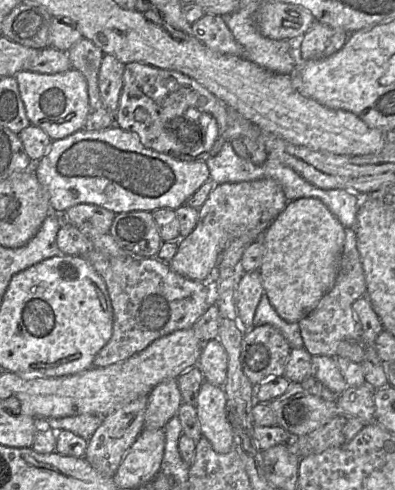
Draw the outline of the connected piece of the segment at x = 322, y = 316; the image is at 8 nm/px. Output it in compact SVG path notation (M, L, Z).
M353 227L345 228L345 241L340 259L340 267L333 288L323 296L309 314L298 321L304 348L313 356L337 358L337 348L341 341L353 339L360 341L362 327L356 319L352 304L367 292L362 261L357 249L357 237Z

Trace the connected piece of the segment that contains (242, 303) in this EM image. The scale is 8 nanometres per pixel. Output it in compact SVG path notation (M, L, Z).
M259 270L242 273L236 289L235 304L244 333L254 328L254 315L263 294L264 288Z

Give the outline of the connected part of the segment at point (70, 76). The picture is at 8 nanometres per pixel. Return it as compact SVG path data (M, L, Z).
M71 68L57 74L41 74L24 70L15 78L30 123L44 130L52 141L84 129L89 113L89 95L87 80L80 71Z

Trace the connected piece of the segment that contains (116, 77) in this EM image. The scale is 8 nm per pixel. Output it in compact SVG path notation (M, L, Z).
M104 54L100 67L98 86L101 99L113 115L119 106L125 65L114 56Z

